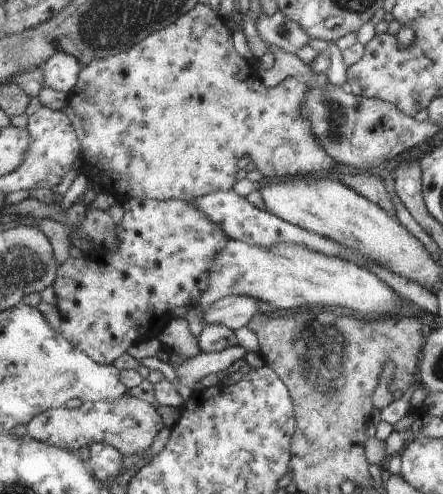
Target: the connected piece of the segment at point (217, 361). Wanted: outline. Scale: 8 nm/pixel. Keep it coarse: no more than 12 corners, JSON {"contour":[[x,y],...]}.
{"contour":[[239,345],[210,354],[200,352],[175,370],[190,390],[203,377],[243,359]]}

